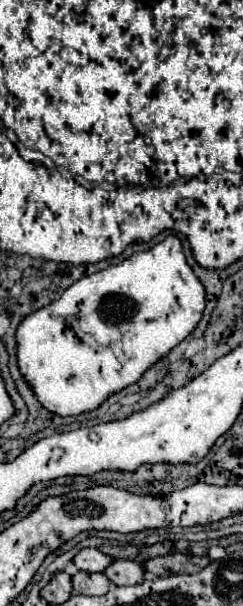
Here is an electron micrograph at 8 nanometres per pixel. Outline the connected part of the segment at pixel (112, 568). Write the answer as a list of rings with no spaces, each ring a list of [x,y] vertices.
[[[114,559],[106,569],[104,575],[114,583],[114,585],[136,585],[144,581],[144,569],[140,563],[130,561],[130,559]]]

